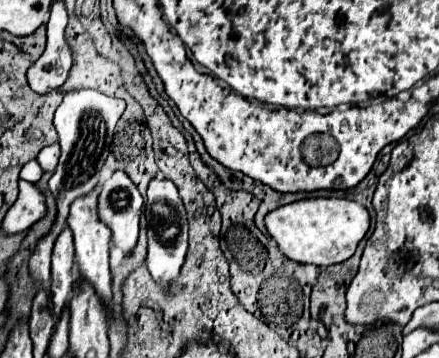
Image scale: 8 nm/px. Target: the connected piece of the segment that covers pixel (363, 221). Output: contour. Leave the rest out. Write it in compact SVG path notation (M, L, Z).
M311 197L273 209L265 215L265 227L287 259L329 267L349 259L355 253L357 243L369 229L369 213L363 205L351 199Z

